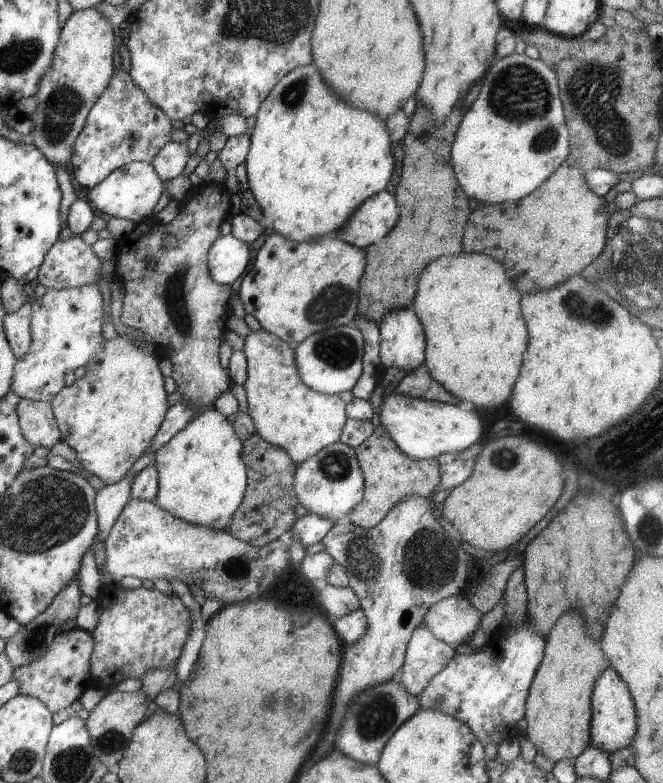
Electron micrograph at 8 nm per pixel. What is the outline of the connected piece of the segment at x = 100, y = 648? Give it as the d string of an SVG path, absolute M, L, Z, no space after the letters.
M120 584L104 585L96 602L101 610L98 623L90 628L94 638L90 670L92 686L112 690L127 679L141 679L149 670L175 670L192 630L191 611L175 592L148 590L144 586L126 590Z

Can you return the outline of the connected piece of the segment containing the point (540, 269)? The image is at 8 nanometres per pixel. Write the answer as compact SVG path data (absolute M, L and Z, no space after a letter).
M565 164L531 194L517 202L487 204L478 201L472 204L472 214L468 214L462 236L462 250L470 254L488 254L500 260L522 294L548 290L580 274L590 262L594 262L606 246L606 228L613 209L604 202L604 198L590 192L584 172Z

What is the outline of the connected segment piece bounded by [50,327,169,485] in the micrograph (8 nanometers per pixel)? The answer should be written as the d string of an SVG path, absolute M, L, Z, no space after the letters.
M119 327L119 335L105 340L102 348L86 364L86 374L78 378L72 387L64 387L51 401L51 406L64 440L80 462L80 467L96 475L106 485L119 482L128 470L142 457L144 450L152 444L158 428L169 410L168 394L164 389L164 376L158 366L160 355L146 354L142 348L128 338L128 333Z

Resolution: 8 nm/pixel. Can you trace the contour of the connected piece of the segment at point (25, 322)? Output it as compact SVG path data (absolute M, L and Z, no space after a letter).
M26 302L16 312L6 313L3 319L5 321L5 333L8 334L9 344L17 358L22 358L24 354L28 353L30 342L32 342L31 315L32 306L30 306L30 302Z

